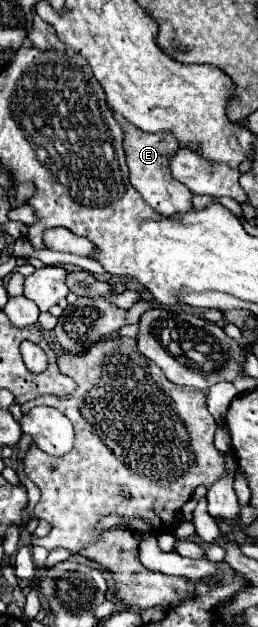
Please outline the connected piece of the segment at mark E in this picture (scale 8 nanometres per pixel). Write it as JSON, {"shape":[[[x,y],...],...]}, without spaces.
{"shape":[[[125,123],[123,147],[125,147],[127,167],[129,167],[129,181],[131,185],[141,193],[141,197],[163,217],[173,217],[177,213],[189,211],[191,205],[191,193],[183,183],[173,179],[169,171],[171,157],[179,151],[179,143],[169,133],[145,133],[131,123]]]}

